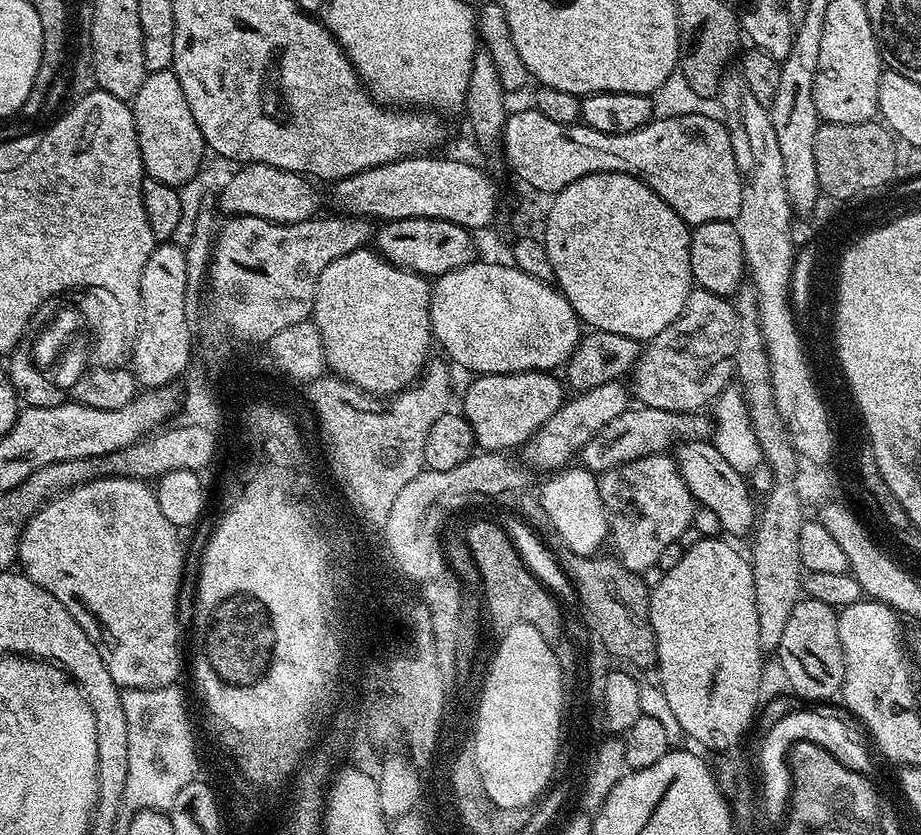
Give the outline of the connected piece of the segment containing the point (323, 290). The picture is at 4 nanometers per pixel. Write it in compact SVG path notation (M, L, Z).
M371 247L334 258L318 278L310 317L322 338L327 371L373 397L392 398L412 387L429 363L428 351L434 348L428 314L431 301L425 277L394 266Z

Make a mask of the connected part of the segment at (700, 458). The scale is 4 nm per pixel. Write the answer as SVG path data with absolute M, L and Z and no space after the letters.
M688 438L677 443L674 448L676 467L679 468L693 501L716 513L720 527L734 536L744 536L753 531L758 520L758 504L752 501L754 492L745 473L734 470L722 454L718 454L715 444L704 438Z

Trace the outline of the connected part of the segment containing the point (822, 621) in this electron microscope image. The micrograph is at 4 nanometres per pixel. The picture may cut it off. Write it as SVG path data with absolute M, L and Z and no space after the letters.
M801 598L793 608L778 647L780 664L788 675L788 684L797 697L828 700L844 687L844 647L838 634L840 617L837 609L826 602Z

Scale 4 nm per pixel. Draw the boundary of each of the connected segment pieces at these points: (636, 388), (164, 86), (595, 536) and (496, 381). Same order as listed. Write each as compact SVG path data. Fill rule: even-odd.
M693 287L690 298L686 298L684 313L670 322L670 326L666 326L666 330L662 330L662 334L653 338L641 351L640 358L630 373L631 395L635 399L637 396L641 405L656 407L658 410L696 414L701 411L699 408L707 409L729 387L731 380L728 379L733 379L736 338L736 309L733 301L718 294L710 294L702 287Z
M165 70L145 75L134 97L134 115L145 173L173 186L192 180L205 160L206 145L175 72Z
M582 466L555 471L542 486L538 499L546 511L549 525L555 528L563 547L579 556L597 555L610 536L608 512L600 498L597 475Z
M551 371L547 372L507 372L505 376L480 374L464 392L464 409L462 415L472 428L472 439L481 449L492 454L503 453L503 448L523 445L540 429L557 410L563 406L566 399L566 388L563 383L555 380Z

